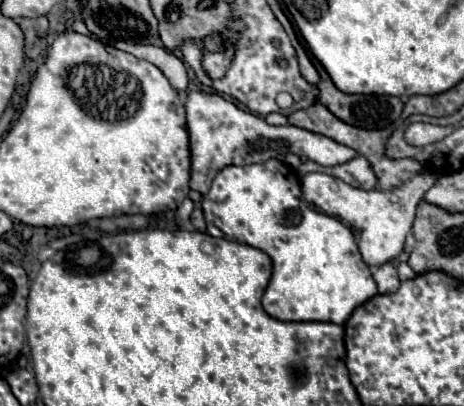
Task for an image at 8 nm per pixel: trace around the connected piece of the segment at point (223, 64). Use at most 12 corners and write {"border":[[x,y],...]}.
{"border":[[233,50],[205,54],[203,68],[221,78],[231,64]]}

